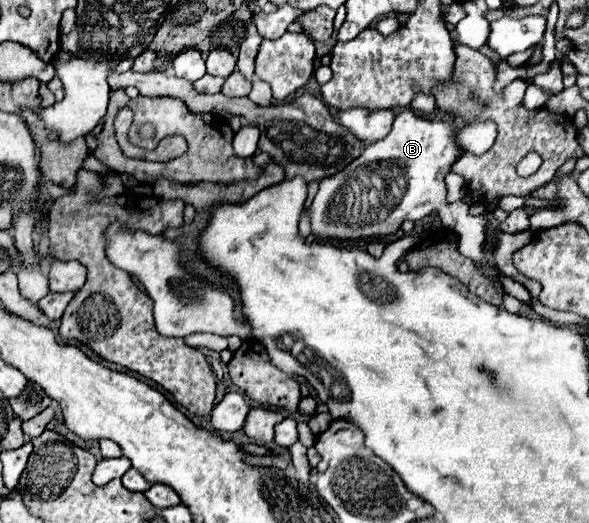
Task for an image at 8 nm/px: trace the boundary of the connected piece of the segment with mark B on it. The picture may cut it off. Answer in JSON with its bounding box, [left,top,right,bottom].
[311,109,485,263]

